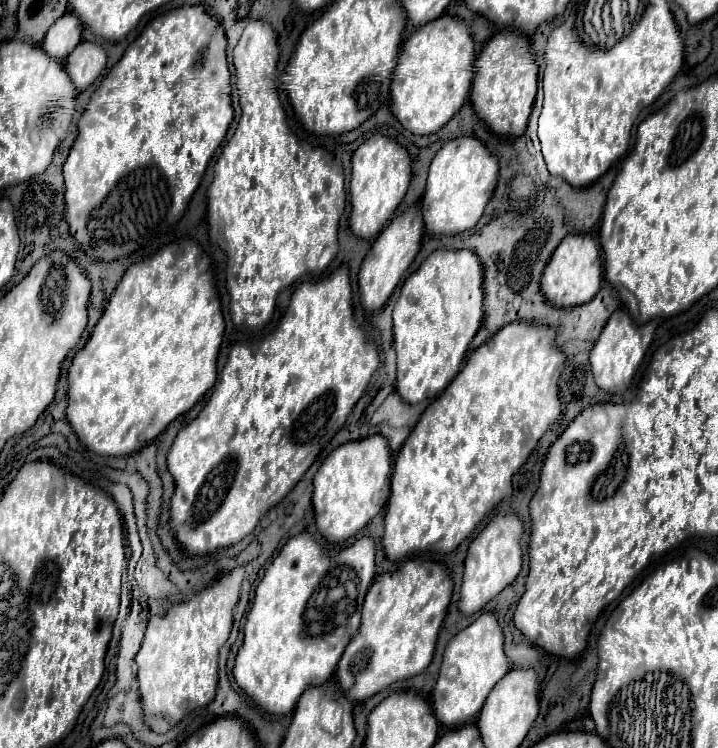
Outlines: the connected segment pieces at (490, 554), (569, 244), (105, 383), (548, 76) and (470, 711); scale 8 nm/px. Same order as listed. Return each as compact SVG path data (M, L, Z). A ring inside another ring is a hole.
M499 514L469 544L465 570L463 570L461 598L459 598L461 614L471 616L479 612L489 600L493 600L505 586L509 586L517 578L517 574L521 572L521 562L523 562L521 534L523 534L523 524L515 514Z
M569 234L561 240L557 250L553 252L553 258L543 270L541 292L551 306L557 308L581 306L593 300L593 296L599 292L601 278L603 278L603 260L597 240L587 234Z
M185 240L166 244L151 258L129 266L111 294L89 342L75 354L69 366L65 414L73 432L91 452L101 456L129 456L153 442L215 384L217 352L223 332L225 320L213 286L211 260L197 242Z
M669 4L667 16L653 16L651 28L645 30L633 26L631 32L609 50L585 46L573 28L573 20L567 20L551 32L545 44L545 62L545 102L543 112L539 116L539 140L547 170L551 176L561 176L571 186L583 188L603 176L609 166L627 152L631 128L639 112L661 96L661 92L671 84L683 64L683 38L679 36L679 28L669 10Z
M485 612L445 648L439 678L433 688L433 710L437 720L447 728L475 722L487 694L509 670L511 666L503 652L503 632L497 622L497 612Z

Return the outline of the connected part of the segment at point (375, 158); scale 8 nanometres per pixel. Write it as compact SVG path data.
M375 134L355 150L351 164L353 172L349 184L349 196L351 196L349 226L355 236L363 240L375 240L377 234L385 228L385 224L393 218L397 206L407 194L411 180L411 160L407 150L401 148L395 140Z

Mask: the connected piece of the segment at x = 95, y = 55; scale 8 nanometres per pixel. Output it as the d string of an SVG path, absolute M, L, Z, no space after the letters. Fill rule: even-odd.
M81 42L65 62L65 70L77 90L89 88L107 64L107 54L99 44Z

